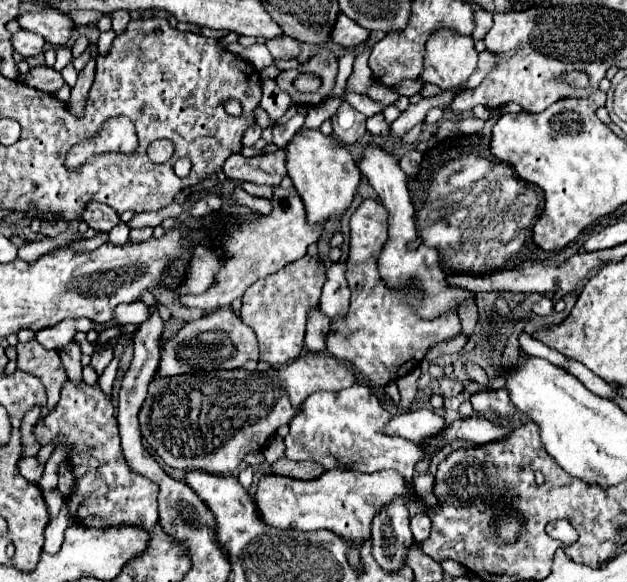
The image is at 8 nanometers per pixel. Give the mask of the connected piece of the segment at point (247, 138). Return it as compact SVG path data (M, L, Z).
M253 124L243 134L243 146L253 146L259 138L261 138L261 126L259 124Z

